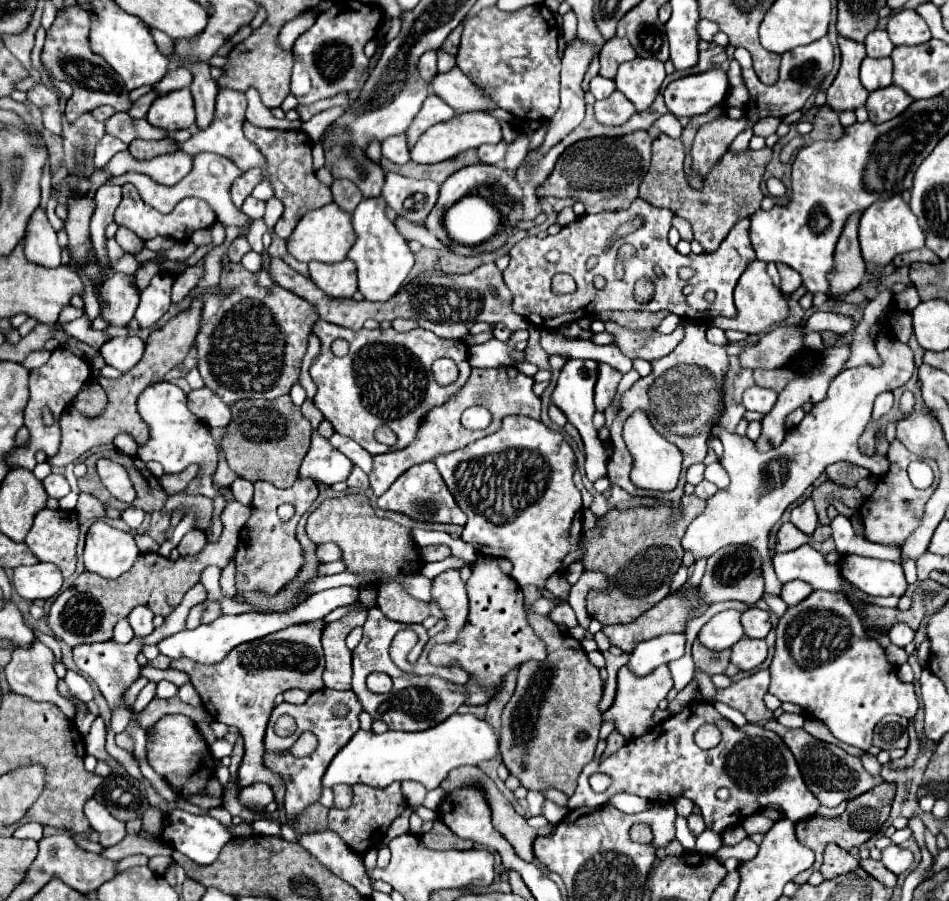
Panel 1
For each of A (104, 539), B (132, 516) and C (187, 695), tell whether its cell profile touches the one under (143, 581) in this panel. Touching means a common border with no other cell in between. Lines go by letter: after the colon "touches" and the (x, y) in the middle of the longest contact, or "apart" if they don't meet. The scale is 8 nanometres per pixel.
A: touches (113, 578)
B: apart
C: apart

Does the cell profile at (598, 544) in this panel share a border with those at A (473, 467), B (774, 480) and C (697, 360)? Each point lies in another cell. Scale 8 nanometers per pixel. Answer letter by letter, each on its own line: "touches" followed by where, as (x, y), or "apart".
A: touches (579, 546)
B: touches (689, 524)
C: touches (670, 505)

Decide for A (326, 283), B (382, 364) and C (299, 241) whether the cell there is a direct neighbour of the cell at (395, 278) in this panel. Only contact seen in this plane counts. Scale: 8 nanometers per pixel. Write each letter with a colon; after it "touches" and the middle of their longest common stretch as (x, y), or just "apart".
A: touches (356, 271)
B: apart
C: touches (354, 235)

